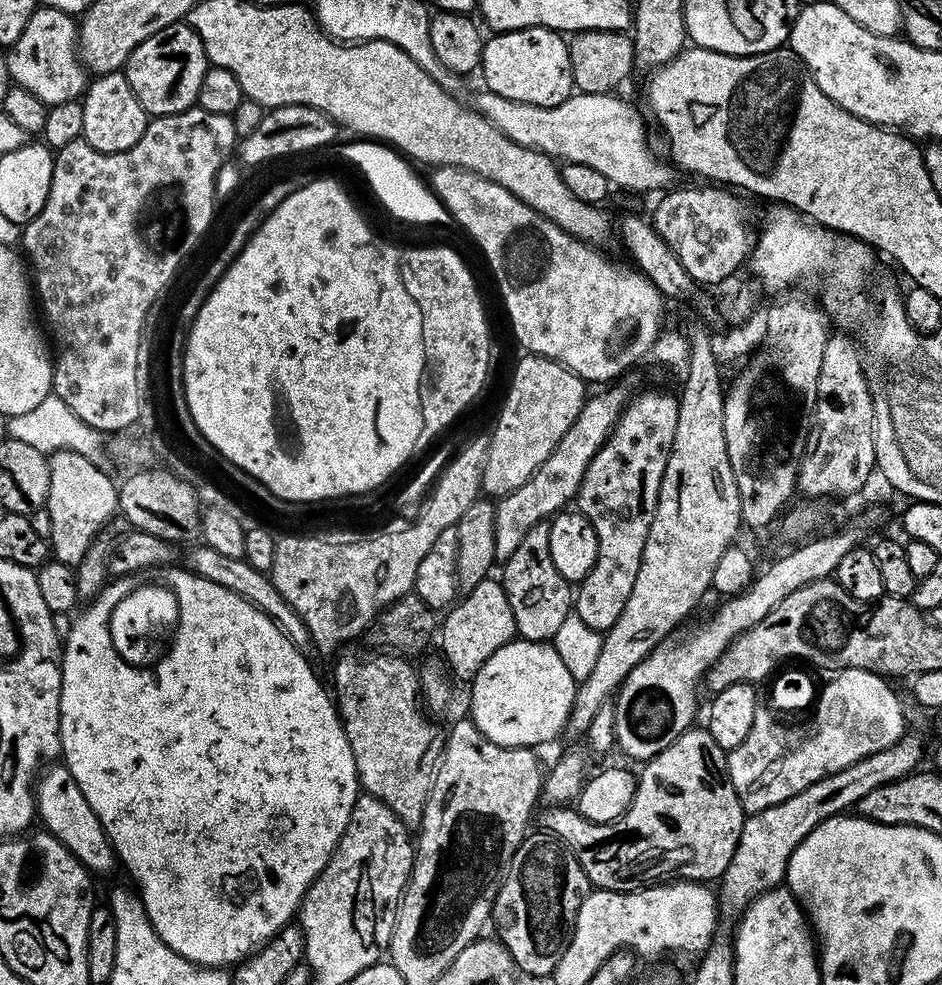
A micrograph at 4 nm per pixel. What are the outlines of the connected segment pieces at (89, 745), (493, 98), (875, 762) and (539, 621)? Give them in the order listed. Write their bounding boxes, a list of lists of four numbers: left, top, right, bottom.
[[60,570,361,969],[474,90,673,192],[718,735,920,918],[502,523,574,641]]

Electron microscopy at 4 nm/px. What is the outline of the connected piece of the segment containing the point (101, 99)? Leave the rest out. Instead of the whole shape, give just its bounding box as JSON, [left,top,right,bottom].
[82,71,149,152]

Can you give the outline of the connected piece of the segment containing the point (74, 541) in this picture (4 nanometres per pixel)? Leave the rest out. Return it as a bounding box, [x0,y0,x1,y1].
[46,451,118,568]

